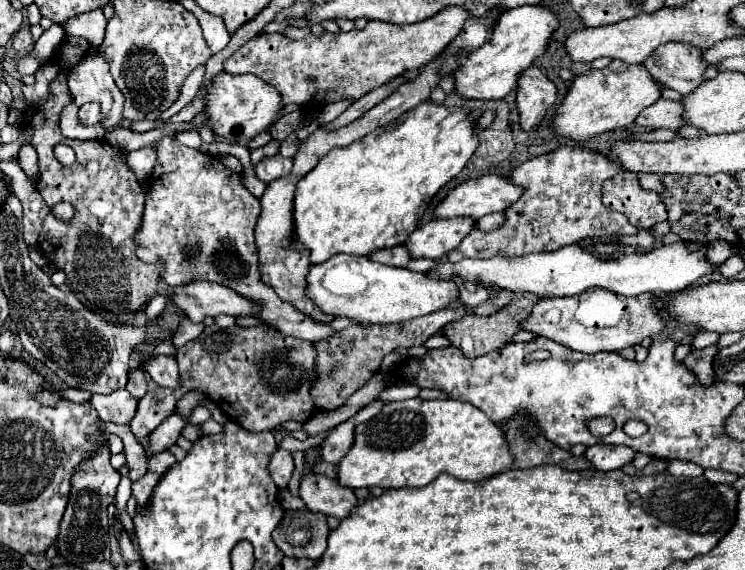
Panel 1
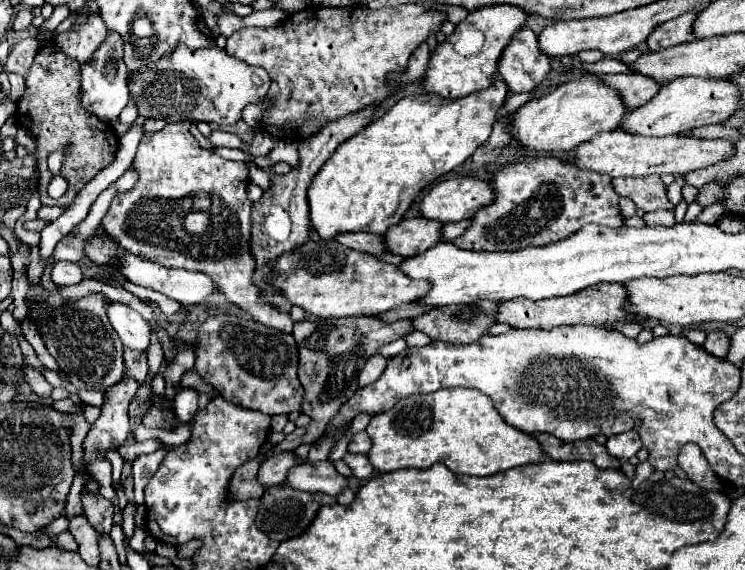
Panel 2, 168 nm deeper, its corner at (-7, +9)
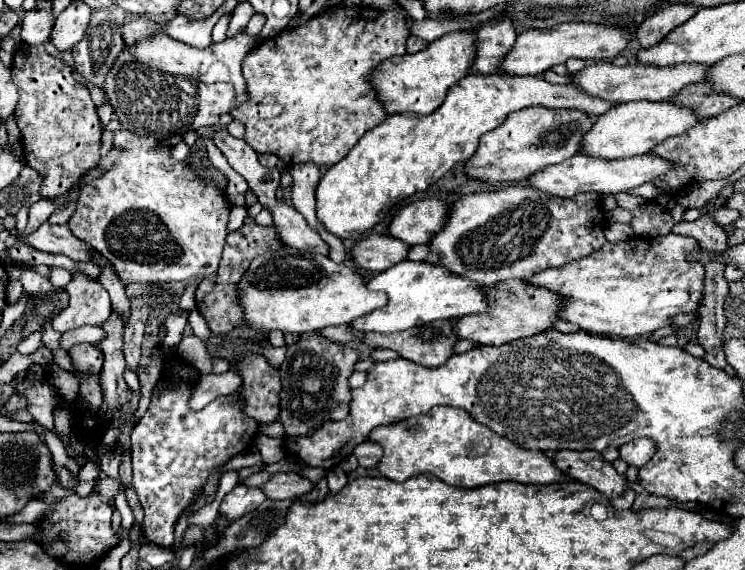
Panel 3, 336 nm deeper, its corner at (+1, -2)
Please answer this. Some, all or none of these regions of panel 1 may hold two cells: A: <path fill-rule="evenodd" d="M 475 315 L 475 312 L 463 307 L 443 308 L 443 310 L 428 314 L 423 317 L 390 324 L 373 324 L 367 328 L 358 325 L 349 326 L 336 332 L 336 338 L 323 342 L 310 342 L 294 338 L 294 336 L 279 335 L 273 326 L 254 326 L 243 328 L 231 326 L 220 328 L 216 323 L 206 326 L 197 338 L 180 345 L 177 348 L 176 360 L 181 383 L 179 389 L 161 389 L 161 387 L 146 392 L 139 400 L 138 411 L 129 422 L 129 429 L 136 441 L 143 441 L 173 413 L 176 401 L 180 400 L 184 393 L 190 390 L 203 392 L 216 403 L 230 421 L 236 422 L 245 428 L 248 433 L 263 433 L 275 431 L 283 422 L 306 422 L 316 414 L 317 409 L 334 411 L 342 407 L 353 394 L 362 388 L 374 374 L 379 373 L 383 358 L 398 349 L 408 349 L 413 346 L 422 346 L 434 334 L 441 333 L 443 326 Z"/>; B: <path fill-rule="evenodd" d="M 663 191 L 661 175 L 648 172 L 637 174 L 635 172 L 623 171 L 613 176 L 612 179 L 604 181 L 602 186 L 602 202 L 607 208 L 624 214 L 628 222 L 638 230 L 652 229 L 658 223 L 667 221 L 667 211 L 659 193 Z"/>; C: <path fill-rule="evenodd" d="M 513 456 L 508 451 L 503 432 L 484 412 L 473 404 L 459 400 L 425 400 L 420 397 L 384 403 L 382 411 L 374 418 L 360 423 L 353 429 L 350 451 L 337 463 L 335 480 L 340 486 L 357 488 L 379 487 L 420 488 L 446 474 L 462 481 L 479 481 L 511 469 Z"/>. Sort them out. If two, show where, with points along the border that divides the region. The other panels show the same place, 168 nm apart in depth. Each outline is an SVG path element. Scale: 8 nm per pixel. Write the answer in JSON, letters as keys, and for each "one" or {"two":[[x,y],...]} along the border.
{"A":{"two":[[315,343],[315,369],[318,372],[318,378],[311,387],[310,393],[317,408]]},"B":{"two":[[638,174],[638,183],[642,187],[653,189],[658,193]]},"C":"one"}

